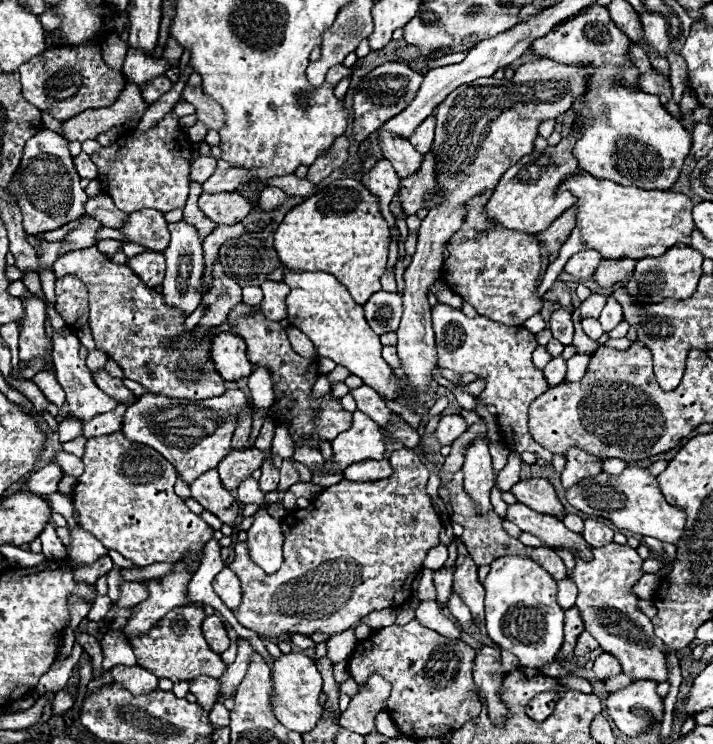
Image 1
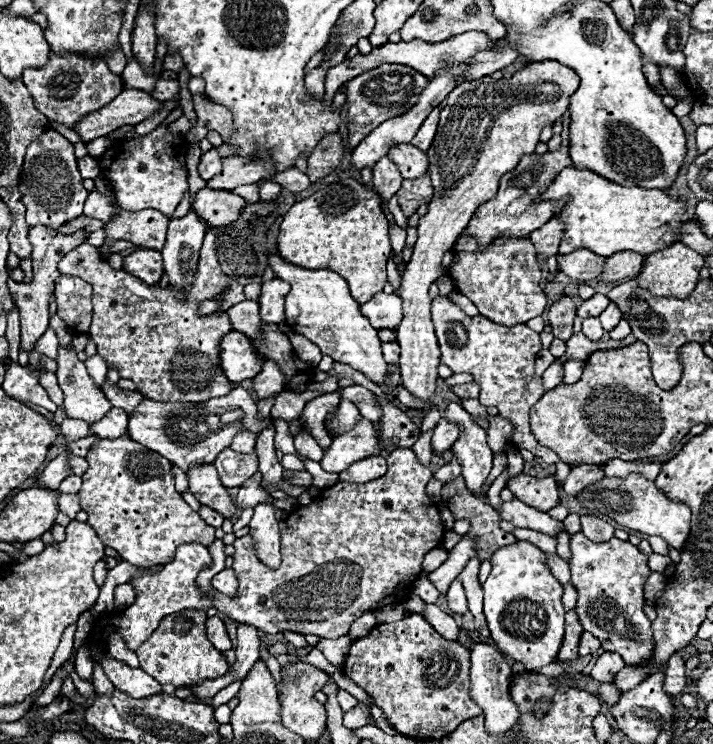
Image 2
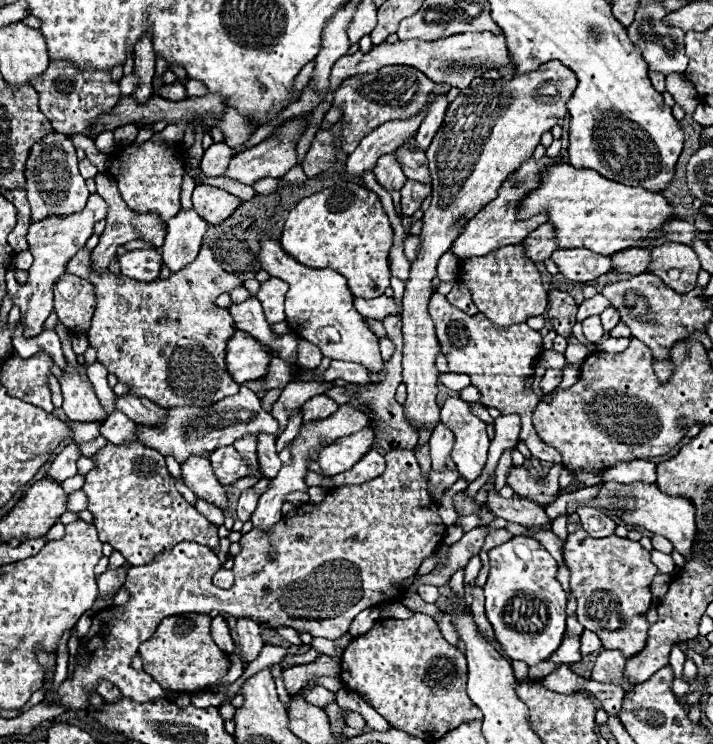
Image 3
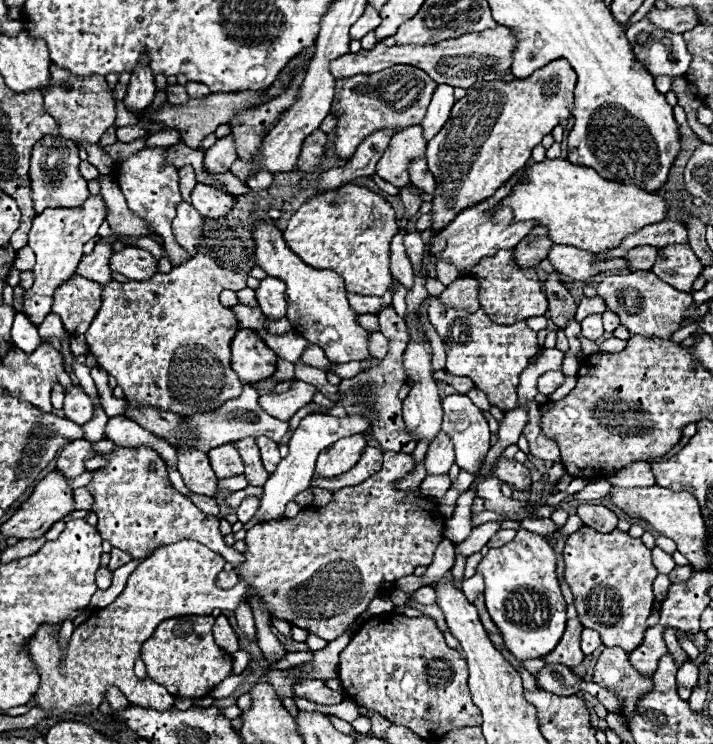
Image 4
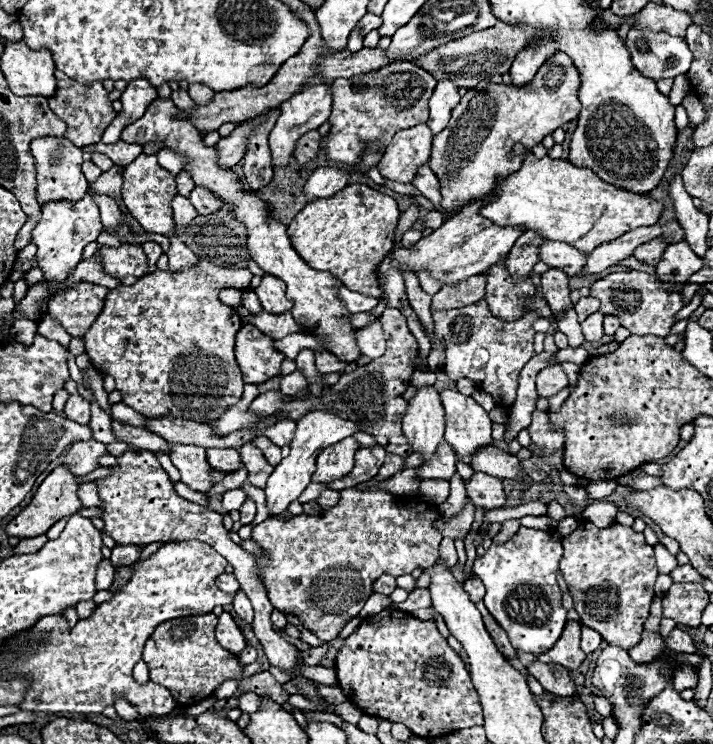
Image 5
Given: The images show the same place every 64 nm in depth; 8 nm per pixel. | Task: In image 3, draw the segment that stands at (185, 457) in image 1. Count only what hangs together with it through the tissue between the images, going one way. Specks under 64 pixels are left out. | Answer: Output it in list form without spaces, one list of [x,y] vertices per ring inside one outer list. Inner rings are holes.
[[[240,386],[238,394],[224,398],[208,408],[194,408],[194,406],[192,408],[190,406],[170,408],[168,420],[162,420],[162,424],[156,428],[138,426],[138,436],[142,444],[158,450],[164,456],[174,454],[178,462],[184,462],[192,454],[200,454],[208,458],[216,448],[234,444],[238,438],[246,434],[260,434],[260,432],[278,436],[280,434],[278,420],[274,420],[270,412],[262,410],[258,396],[246,386]]]

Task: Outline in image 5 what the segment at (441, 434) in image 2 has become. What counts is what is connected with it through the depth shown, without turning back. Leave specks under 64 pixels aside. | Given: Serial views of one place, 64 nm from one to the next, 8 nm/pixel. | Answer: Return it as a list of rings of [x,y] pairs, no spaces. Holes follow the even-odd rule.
[[[442,442],[438,446],[434,458],[428,464],[420,466],[416,472],[418,472],[420,480],[426,480],[426,478],[450,480],[456,474],[456,456],[454,456],[454,450],[450,448],[450,444]]]

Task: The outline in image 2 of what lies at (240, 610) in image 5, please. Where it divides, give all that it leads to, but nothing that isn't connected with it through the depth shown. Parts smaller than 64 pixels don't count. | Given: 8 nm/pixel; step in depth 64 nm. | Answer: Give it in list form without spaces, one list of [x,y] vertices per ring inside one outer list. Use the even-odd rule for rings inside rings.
[[[238,624],[238,644],[236,644],[236,662],[234,662],[236,680],[244,678],[258,658],[260,658],[258,630],[250,624]]]

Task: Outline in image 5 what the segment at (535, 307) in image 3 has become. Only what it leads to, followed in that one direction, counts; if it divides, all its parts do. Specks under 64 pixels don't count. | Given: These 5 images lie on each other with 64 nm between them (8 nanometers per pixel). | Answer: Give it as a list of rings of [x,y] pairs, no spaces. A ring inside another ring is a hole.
[[[504,258],[492,266],[488,272],[488,284],[486,284],[486,302],[490,304],[490,312],[500,318],[500,320],[514,320],[518,316],[522,316],[522,298],[524,296],[534,296],[536,302],[534,306],[538,308],[538,312],[544,316],[544,318],[550,318],[552,316],[552,310],[550,306],[538,298],[538,292],[536,292],[536,284],[532,278],[528,280],[522,280],[522,282],[514,282],[508,274],[508,270],[504,268]]]

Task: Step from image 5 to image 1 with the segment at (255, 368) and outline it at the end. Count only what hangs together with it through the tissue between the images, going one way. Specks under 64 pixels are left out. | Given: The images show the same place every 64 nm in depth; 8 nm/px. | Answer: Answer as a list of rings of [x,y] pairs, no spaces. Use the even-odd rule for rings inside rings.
[[[218,334],[212,340],[210,358],[216,364],[216,370],[222,378],[234,382],[240,378],[248,378],[254,372],[254,364],[246,356],[246,342],[236,334]]]

